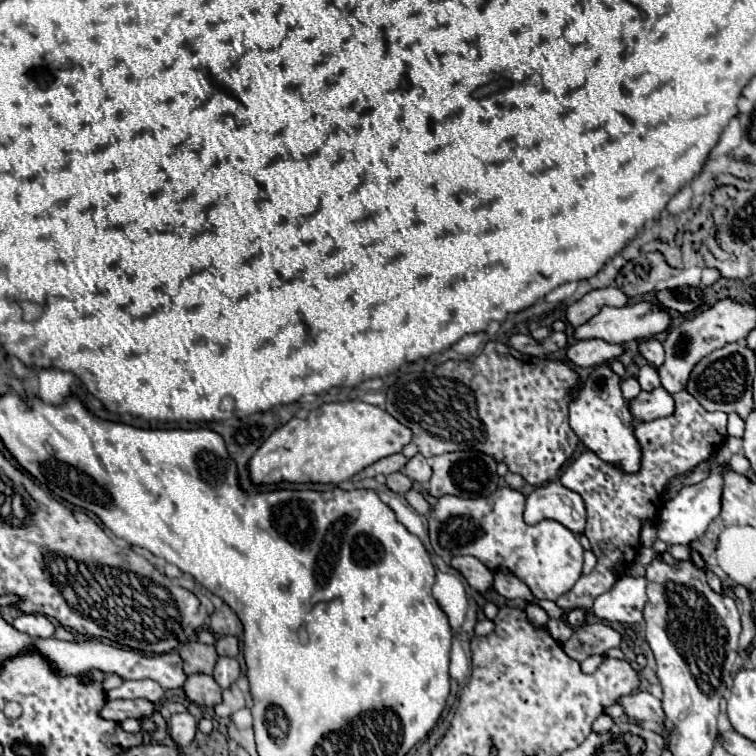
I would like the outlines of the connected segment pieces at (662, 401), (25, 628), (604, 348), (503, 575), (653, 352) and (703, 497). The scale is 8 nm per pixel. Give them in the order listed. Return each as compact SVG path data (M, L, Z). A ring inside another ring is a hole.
M655 388L651 392L641 392L637 398L627 402L633 420L651 422L655 418L665 418L675 410L673 396L665 388Z
M21 614L13 626L19 630L19 632L25 632L29 636L37 636L37 638L51 638L53 636L53 622L43 616L43 614Z
M579 340L567 348L567 358L571 364L589 368L595 364L611 362L623 354L623 346L607 344L605 340Z
M497 568L495 572L493 572L493 588L501 594L501 596L505 596L505 598L509 598L509 600L513 600L513 598L521 598L521 600L527 600L527 602L533 602L535 598L531 596L531 590L527 588L527 584L523 582L523 580L519 580L513 572L509 572L507 568Z
M655 338L641 340L641 342L639 342L639 354L641 354L647 362L651 362L651 364L655 364L655 366L663 364L663 346L661 346L661 342L655 340Z
M725 438L725 442L719 446L711 474L693 486L685 486L673 500L665 502L657 520L657 530L659 530L659 540L665 544L691 544L691 540L697 540L703 536L707 530L709 522L719 514L721 510L721 488L723 488L723 478L721 478L721 466L729 462L729 458L739 452L743 446L743 438Z

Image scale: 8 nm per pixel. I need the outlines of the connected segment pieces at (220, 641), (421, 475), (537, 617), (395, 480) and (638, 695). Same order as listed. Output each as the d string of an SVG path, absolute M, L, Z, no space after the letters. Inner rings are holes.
M221 636L215 640L215 648L219 656L237 656L239 646L237 646L237 638L235 636Z
M415 454L413 458L409 458L409 462L405 464L403 472L405 472L411 480L417 480L419 484L425 484L425 482L431 478L429 460L423 458L421 454Z
M533 604L525 608L525 614L527 614L529 622L531 622L535 628L541 628L541 626L545 626L545 624L547 624L547 620L549 620L547 612L545 612L545 610L541 610L539 606L533 606Z
M393 472L393 474L389 474L389 476L387 476L385 486L387 486L389 490L397 492L397 494L405 494L407 490L411 490L413 482L411 482L411 480L407 480L407 476L403 476L403 472Z
M635 692L619 698L619 704L623 706L625 714L629 718L635 718L637 722L641 720L653 720L663 726L663 708L661 700L651 696L649 692Z

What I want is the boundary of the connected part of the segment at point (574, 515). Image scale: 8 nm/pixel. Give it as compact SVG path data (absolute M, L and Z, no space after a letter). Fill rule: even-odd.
M549 482L527 496L523 518L527 524L557 520L573 534L581 534L585 530L585 504L579 494L563 488L563 484Z

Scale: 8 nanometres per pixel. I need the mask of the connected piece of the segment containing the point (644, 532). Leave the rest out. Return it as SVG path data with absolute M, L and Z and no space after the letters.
M647 520L641 528L641 544L651 546L653 542L655 542L655 524L651 520Z

